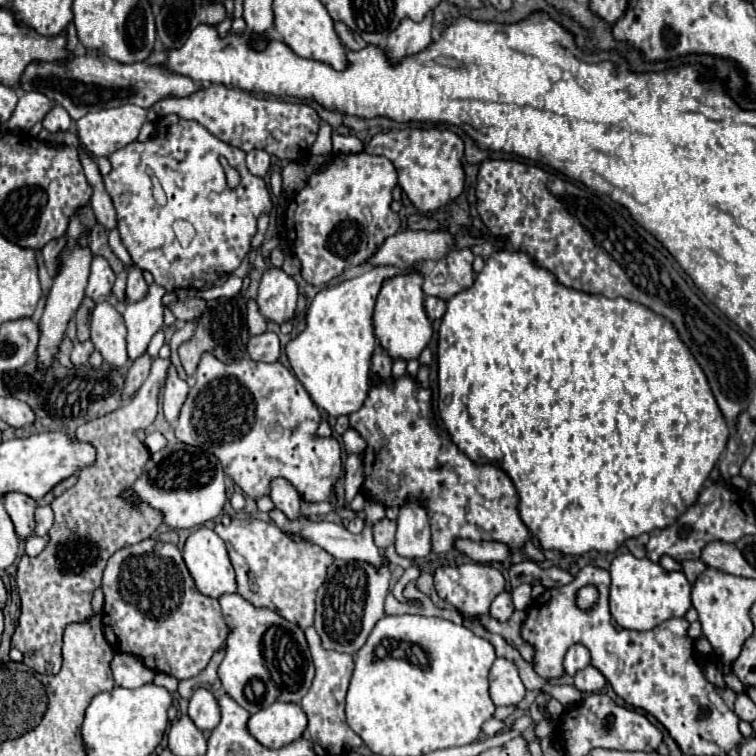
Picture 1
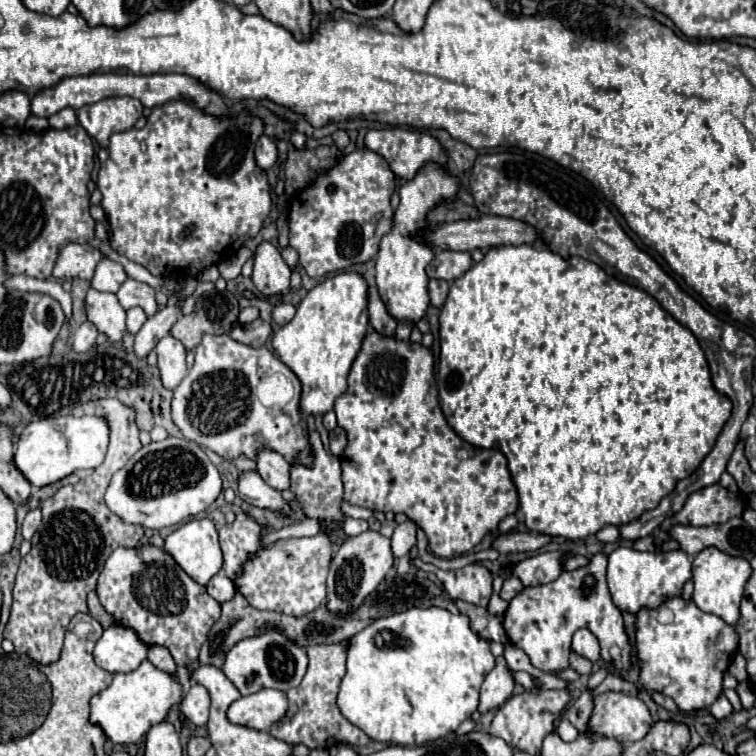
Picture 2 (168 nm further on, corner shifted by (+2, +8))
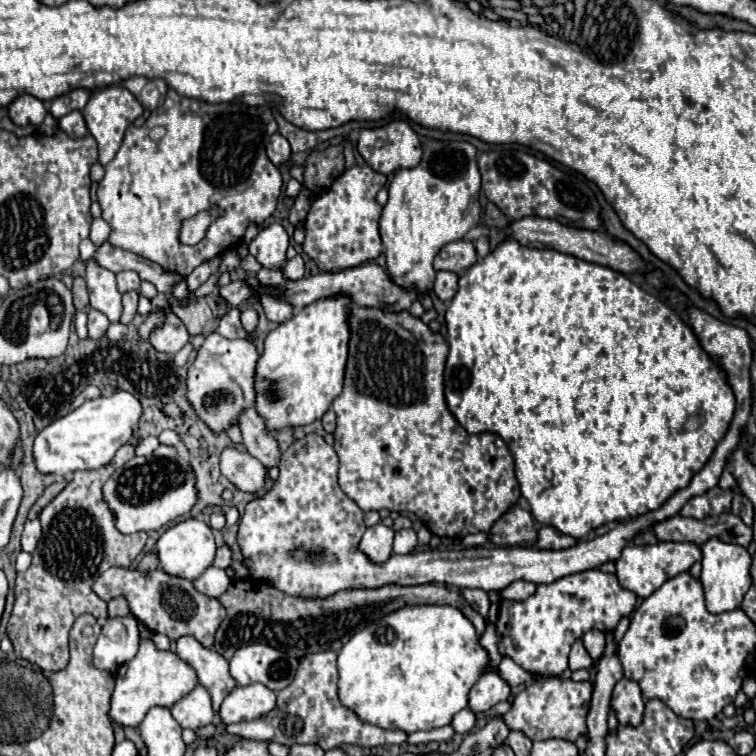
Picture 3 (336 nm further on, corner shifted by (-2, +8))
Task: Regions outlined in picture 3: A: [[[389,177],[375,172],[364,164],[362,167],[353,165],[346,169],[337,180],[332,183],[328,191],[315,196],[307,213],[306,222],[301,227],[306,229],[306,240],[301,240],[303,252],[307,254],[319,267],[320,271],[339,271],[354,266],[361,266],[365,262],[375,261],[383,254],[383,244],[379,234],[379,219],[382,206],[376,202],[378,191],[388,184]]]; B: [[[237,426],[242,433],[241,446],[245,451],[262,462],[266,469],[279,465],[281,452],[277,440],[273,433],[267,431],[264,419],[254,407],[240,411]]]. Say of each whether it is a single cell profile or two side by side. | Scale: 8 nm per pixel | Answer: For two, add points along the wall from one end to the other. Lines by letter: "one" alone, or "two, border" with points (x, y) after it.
A: one
B: one

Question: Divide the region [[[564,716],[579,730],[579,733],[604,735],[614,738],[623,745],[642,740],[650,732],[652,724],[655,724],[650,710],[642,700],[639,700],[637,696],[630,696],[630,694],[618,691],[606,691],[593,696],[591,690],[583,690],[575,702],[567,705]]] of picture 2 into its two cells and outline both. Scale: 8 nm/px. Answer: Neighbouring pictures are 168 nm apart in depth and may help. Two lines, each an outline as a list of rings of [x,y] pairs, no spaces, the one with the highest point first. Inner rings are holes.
[[[586,689],[582,691],[582,694],[580,694],[575,702],[567,705],[564,716],[579,730],[579,733],[588,733],[587,723],[591,717],[592,708],[593,694],[591,690]]]
[[[606,691],[603,694],[593,696],[593,708],[587,729],[591,735],[604,735],[627,745],[646,737],[652,728],[652,724],[655,724],[652,719],[650,710],[637,696],[630,696],[630,694],[618,691]]]

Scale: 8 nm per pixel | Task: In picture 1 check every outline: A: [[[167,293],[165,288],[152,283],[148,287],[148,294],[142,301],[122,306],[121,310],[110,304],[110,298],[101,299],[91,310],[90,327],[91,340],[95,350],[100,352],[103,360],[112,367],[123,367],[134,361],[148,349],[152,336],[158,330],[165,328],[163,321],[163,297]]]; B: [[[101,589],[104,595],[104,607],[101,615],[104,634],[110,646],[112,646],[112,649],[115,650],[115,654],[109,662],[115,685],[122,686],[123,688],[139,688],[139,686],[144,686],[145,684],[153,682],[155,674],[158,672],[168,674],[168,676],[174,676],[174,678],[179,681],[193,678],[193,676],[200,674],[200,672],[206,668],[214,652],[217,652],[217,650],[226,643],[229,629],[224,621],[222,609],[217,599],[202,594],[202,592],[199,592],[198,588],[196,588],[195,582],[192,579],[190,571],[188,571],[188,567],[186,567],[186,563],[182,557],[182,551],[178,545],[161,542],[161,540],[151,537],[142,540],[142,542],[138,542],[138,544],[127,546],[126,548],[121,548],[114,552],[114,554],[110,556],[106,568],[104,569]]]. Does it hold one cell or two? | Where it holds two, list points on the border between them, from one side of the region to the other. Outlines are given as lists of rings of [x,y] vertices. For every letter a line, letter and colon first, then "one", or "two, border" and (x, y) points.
A: two, border (121, 309), (126, 328), (125, 348), (129, 361)
B: two, border (115, 652), (123, 651), (137, 655), (153, 671), (157, 672)

